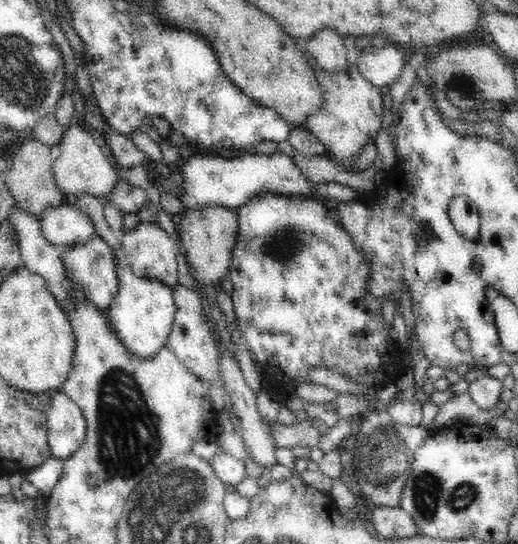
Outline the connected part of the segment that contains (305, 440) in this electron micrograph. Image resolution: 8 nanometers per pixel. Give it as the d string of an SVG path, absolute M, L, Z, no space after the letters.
M275 421L273 422L274 432L273 445L275 450L278 448L294 448L303 446L303 448L317 448L321 433L309 423L309 421L297 421L290 425L282 425Z

